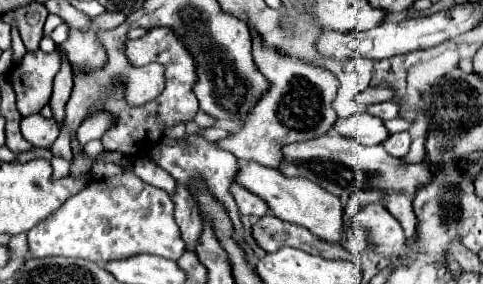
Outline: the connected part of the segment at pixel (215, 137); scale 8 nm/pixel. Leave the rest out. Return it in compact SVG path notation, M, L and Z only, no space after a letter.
M210 126L210 128L198 128L196 132L198 132L200 136L204 136L204 138L208 138L210 142L218 142L218 140L222 140L222 138L228 136L226 130L220 130L220 128L216 128L216 126Z

